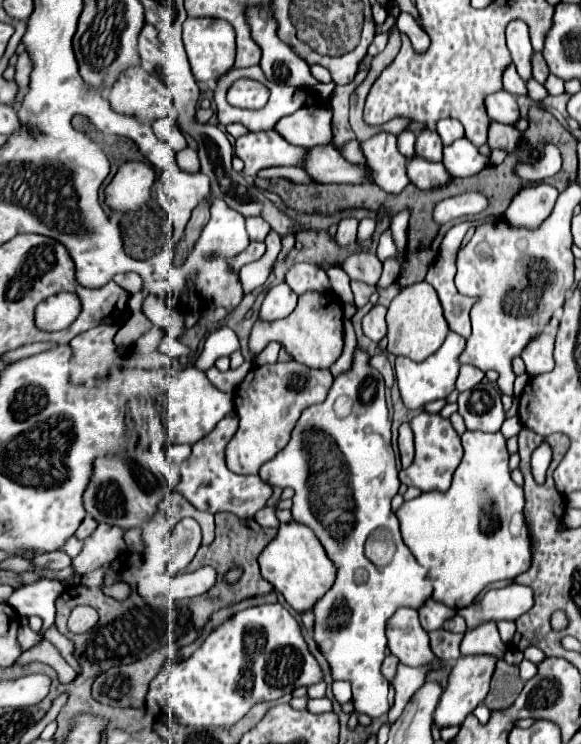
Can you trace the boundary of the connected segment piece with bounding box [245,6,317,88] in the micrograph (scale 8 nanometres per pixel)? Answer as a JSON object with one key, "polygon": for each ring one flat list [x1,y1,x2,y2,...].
{"polygon":[[253,6,253,8,247,8,245,18,247,18,247,24,251,28,253,40,259,44,259,48,263,52,259,66,265,72,267,80,271,80,275,84,289,84,289,86,295,86,295,88,315,86,317,84,317,80,309,74,309,64,301,56,297,56,289,48,289,44,285,44,285,42,279,40,279,36,277,36,277,20,273,16,271,6]]}

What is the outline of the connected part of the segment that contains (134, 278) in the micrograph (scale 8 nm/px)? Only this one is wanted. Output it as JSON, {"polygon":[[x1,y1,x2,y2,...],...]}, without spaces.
{"polygon":[[135,272,117,274,117,276,113,276,113,282,117,282,121,288,125,288,129,294,135,294,141,290,141,276,137,276]]}

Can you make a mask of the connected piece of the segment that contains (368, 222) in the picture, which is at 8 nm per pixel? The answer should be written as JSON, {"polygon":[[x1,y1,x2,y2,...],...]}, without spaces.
{"polygon":[[363,218,359,222,359,234,357,234,357,238,361,238,361,240,371,238,373,232,375,232,375,220,373,218]]}

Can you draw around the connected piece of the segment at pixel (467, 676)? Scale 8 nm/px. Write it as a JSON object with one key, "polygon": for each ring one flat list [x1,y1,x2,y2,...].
{"polygon":[[461,656,457,664,453,666,449,674,449,684,441,694,441,700,437,704,437,710,433,714,433,724,437,728,447,728,447,726,459,726,467,714,471,714,487,696,489,692,489,680,495,670,495,656]]}

